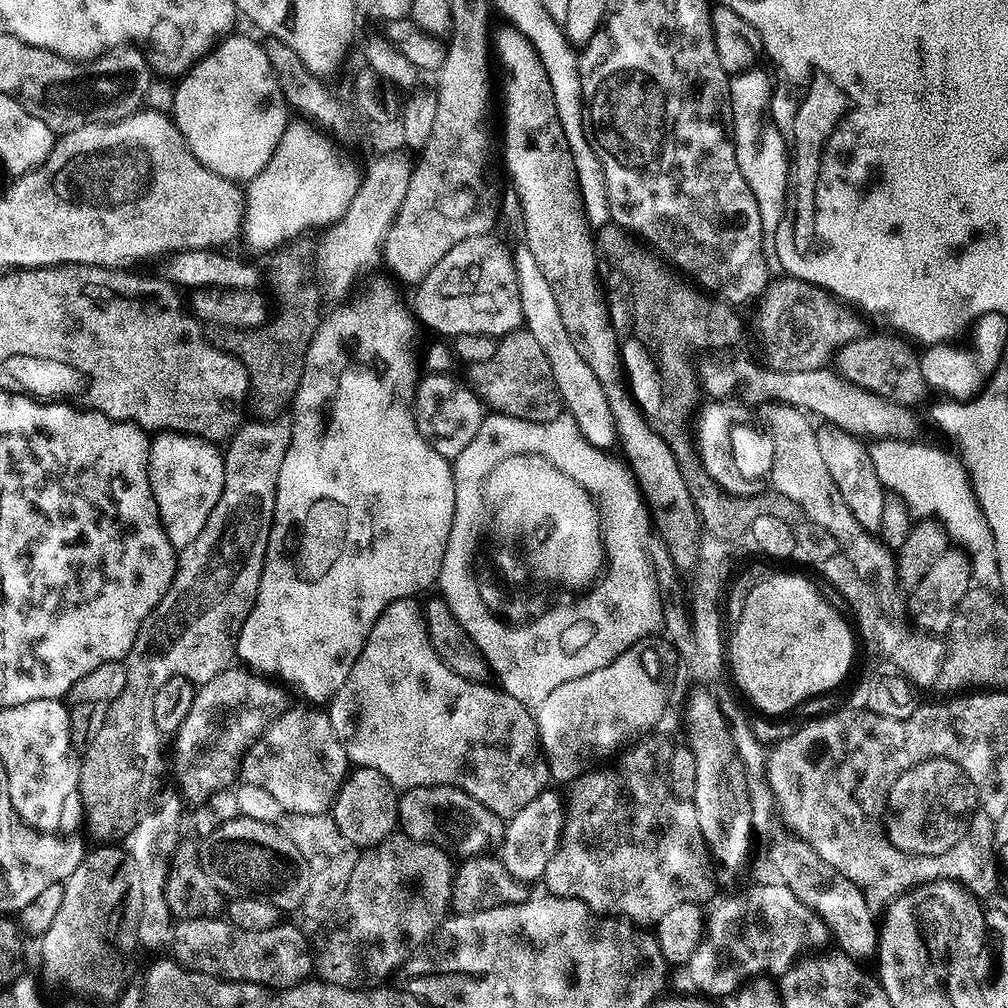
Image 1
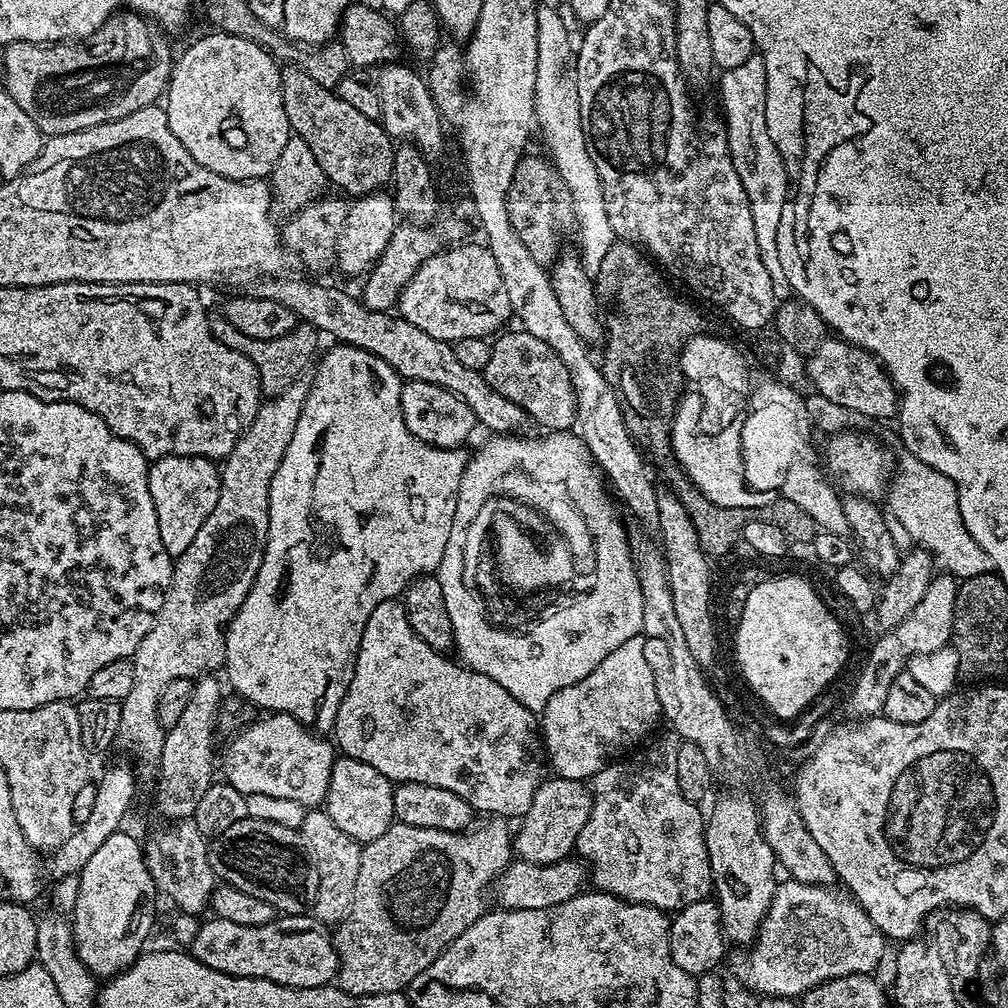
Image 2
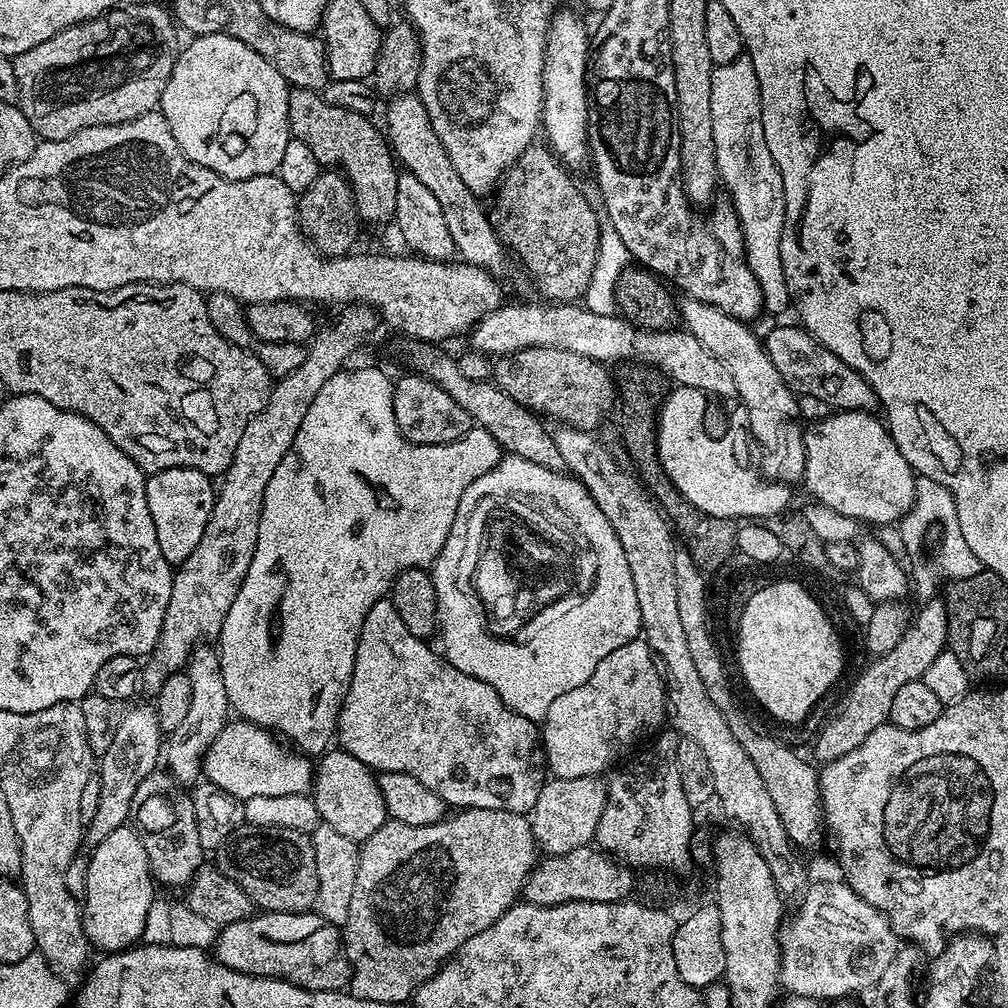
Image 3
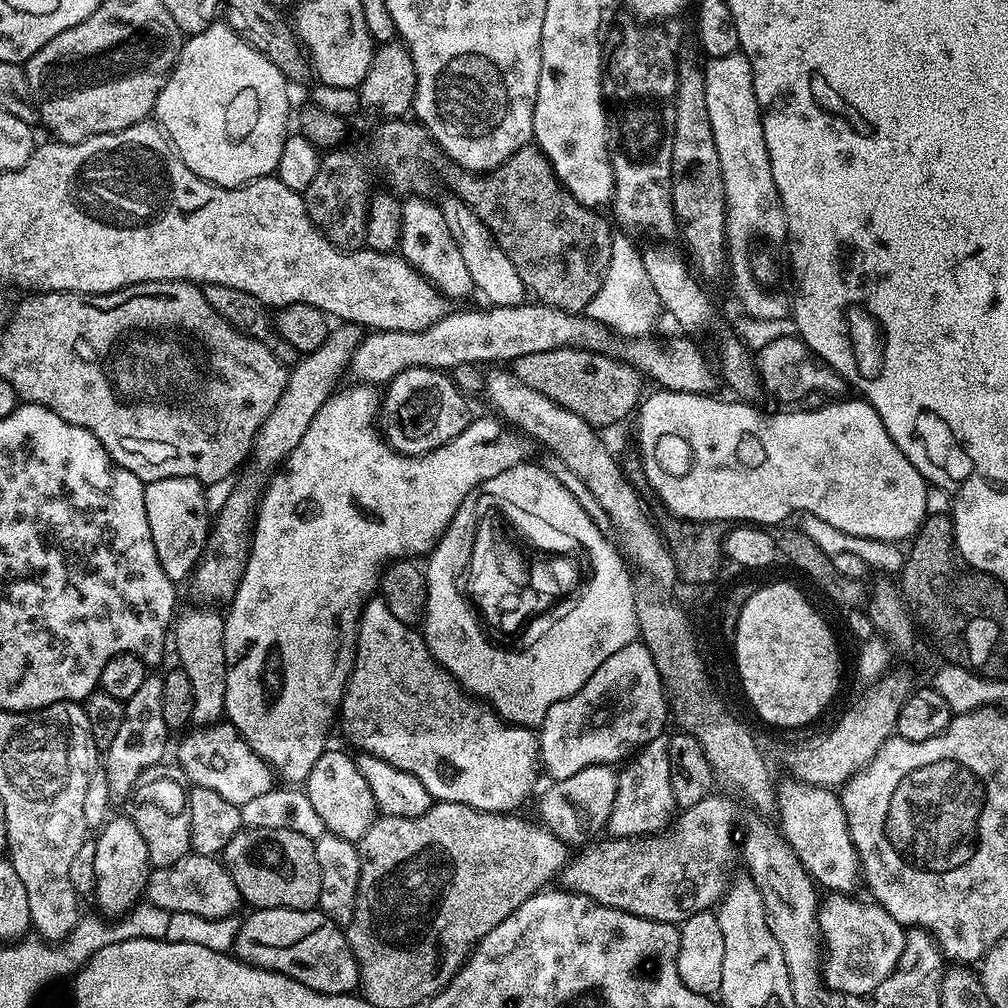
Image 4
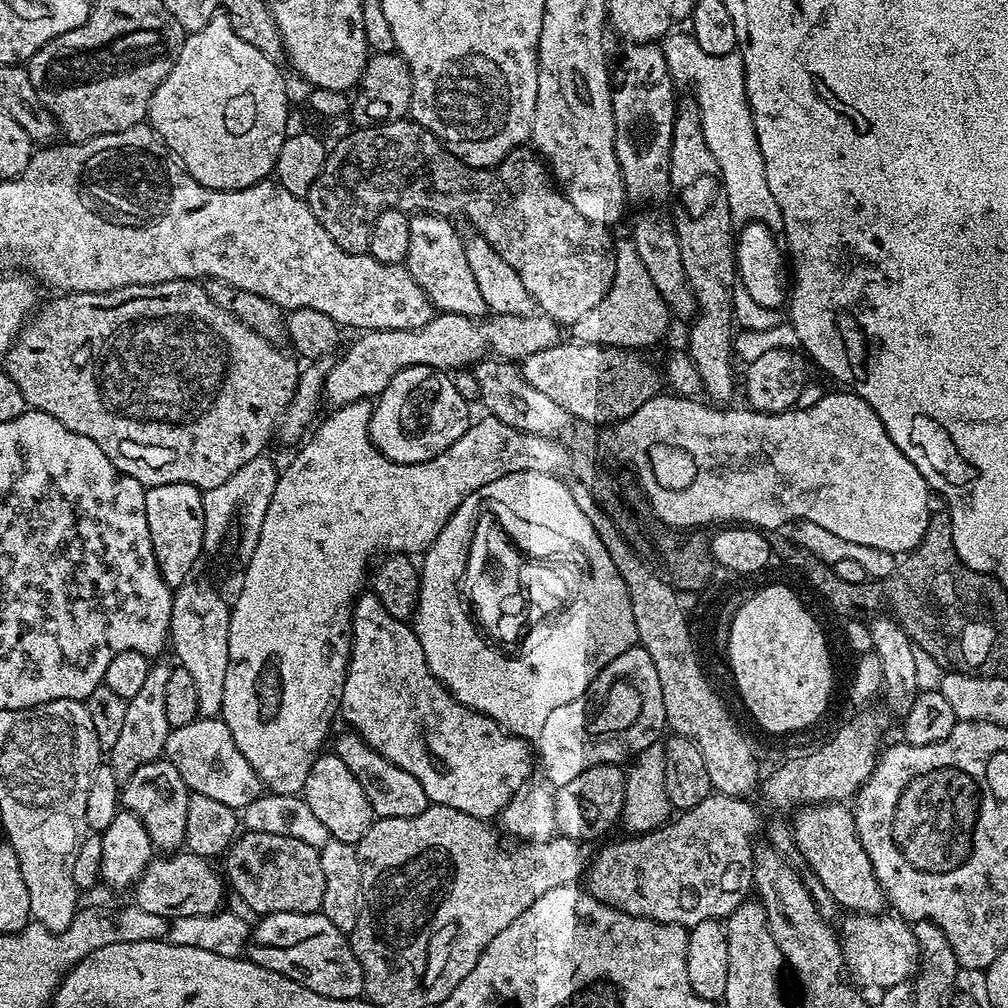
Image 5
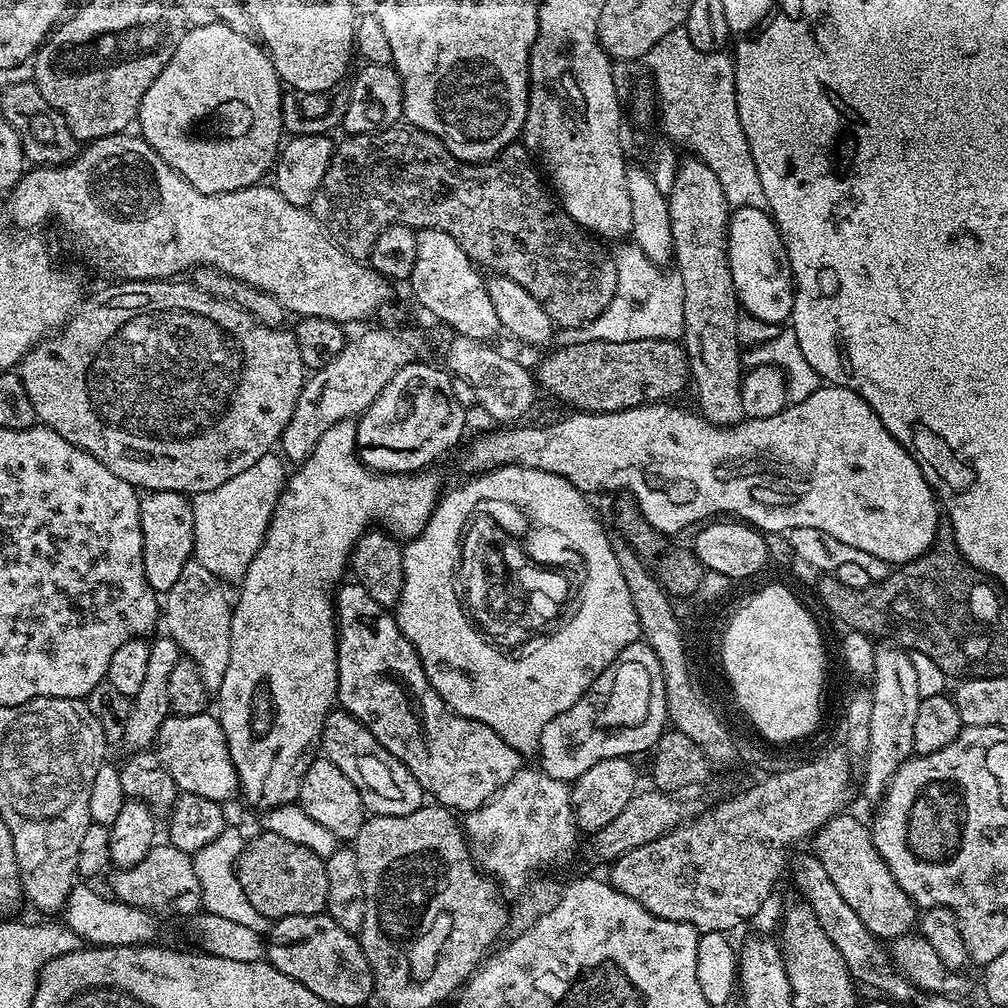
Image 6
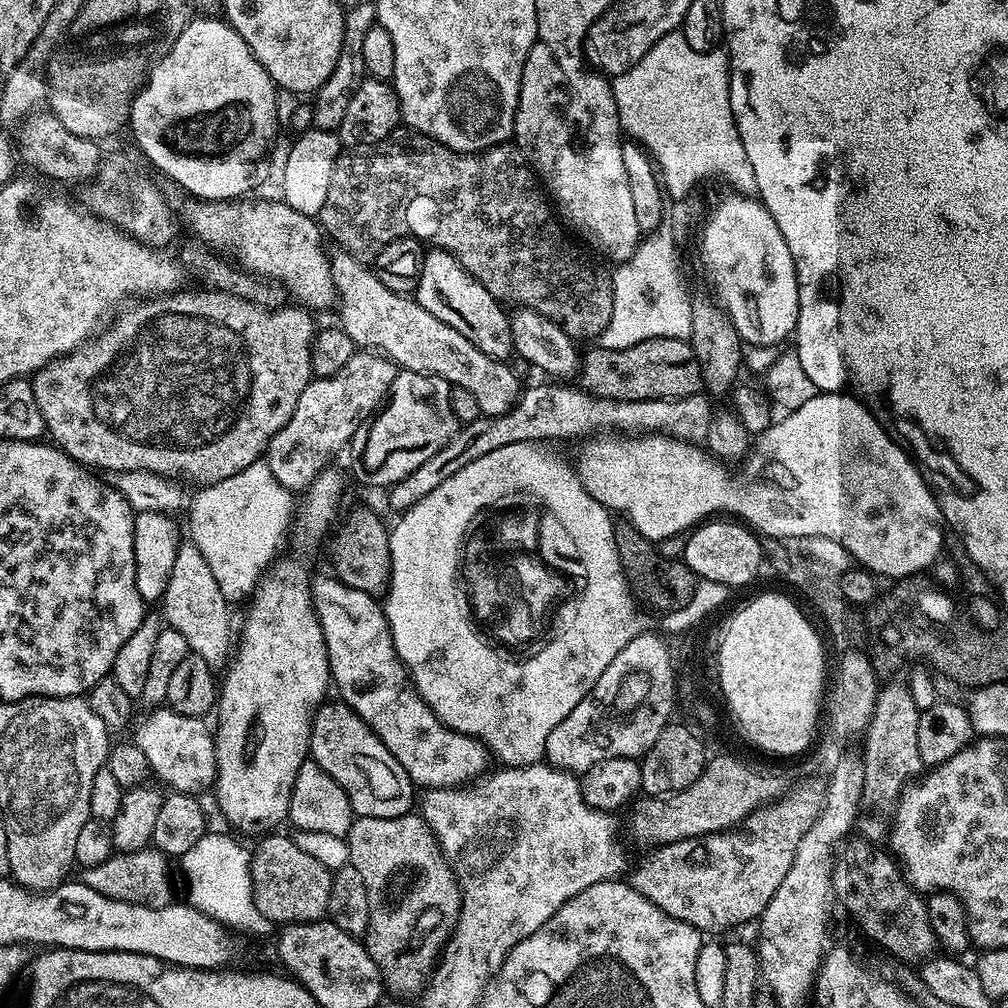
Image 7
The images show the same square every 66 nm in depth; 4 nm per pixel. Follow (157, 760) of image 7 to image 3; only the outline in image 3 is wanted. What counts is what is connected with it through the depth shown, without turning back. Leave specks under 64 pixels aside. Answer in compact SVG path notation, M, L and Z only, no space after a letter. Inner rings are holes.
M236 718L225 726L222 734L218 734L218 738L214 738L209 746L204 756L203 775L207 783L222 786L226 794L234 794L239 800L245 801L258 798L258 794L311 793L314 764L303 752L293 750L267 728L259 728L249 720Z

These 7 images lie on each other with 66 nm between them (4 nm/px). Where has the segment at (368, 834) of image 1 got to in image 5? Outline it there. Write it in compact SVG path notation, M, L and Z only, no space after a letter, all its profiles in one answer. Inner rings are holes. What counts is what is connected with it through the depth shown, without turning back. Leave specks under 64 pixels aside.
M335 754L317 756L314 766L310 766L310 774L306 774L302 795L306 806L310 806L311 812L322 821L322 826L326 826L331 839L357 845L366 830L370 830L374 819L370 798L366 798L366 790L362 790L362 782L354 778L350 766Z

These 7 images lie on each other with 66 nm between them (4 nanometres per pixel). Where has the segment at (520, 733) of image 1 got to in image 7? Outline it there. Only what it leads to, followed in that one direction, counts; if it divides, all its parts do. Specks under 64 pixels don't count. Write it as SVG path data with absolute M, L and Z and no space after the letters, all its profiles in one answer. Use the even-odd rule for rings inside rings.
M320 576L317 580L315 577L311 581L312 604L326 638L332 684L335 691L336 688L340 691L337 692L339 699L354 709L358 718L374 730L386 750L402 762L413 785L420 787L421 784L424 790L458 788L467 785L470 782L467 780L483 777L489 771L489 748L473 736L447 728L421 698L396 653L388 616L381 601L328 576Z

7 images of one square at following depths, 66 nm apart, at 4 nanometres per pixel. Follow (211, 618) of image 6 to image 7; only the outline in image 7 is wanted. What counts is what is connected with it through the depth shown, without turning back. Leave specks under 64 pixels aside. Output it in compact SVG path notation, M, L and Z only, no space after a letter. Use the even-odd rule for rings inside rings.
M191 542L180 545L174 570L170 572L170 582L166 582L162 607L163 623L186 638L189 652L198 654L198 658L206 658L213 670L223 669L229 663L234 648L234 628L232 632L232 620L228 617L230 604L224 599L198 546Z

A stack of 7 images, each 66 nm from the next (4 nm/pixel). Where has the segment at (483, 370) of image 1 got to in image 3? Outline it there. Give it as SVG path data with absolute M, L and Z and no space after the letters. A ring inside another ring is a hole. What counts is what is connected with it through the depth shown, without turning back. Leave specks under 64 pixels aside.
M534 346L523 348L517 352L508 352L505 356L499 357L494 364L494 383L514 402L518 402L523 408L531 408L533 412L549 421L560 420L561 425L570 428L582 428L585 430L596 430L603 418L604 412L613 408L614 401L618 396L617 385L612 385L612 376L607 367L598 360L591 360L585 356L579 356L566 350L547 348L546 346Z

